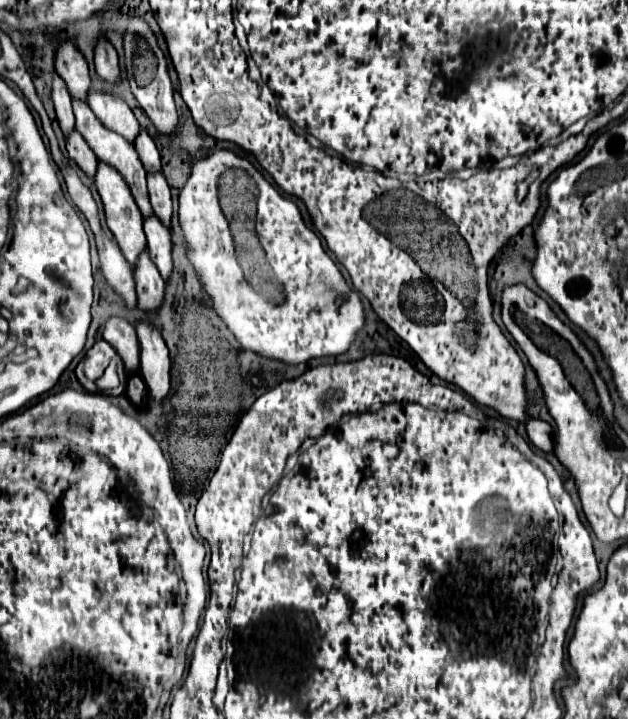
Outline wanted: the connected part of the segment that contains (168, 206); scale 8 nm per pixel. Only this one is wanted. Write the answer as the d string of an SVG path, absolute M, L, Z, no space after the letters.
M150 174L148 176L148 194L150 194L150 202L154 208L154 214L158 216L158 220L170 228L170 220L172 220L172 192L168 182L164 180L164 174Z

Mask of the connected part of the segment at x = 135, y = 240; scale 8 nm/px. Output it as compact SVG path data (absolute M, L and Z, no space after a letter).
M100 162L98 164L98 174L96 174L96 188L98 188L98 194L102 198L102 204L104 204L104 214L106 214L106 224L118 244L118 248L122 250L122 256L126 258L126 262L134 268L134 262L138 260L138 254L142 254L146 250L146 236L144 236L144 230L142 230L142 214L124 182L124 178L114 170L110 168L108 164Z

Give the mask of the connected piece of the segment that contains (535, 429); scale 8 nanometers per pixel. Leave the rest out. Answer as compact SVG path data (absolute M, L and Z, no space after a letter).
M530 418L526 422L526 430L528 430L528 438L530 442L540 448L542 452L554 452L554 438L552 438L552 426L548 422Z

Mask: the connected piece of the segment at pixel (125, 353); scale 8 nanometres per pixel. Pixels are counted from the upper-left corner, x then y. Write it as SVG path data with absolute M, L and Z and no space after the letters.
M110 318L104 328L104 340L118 352L128 374L138 372L140 350L138 350L138 336L132 324L128 324L122 318Z

